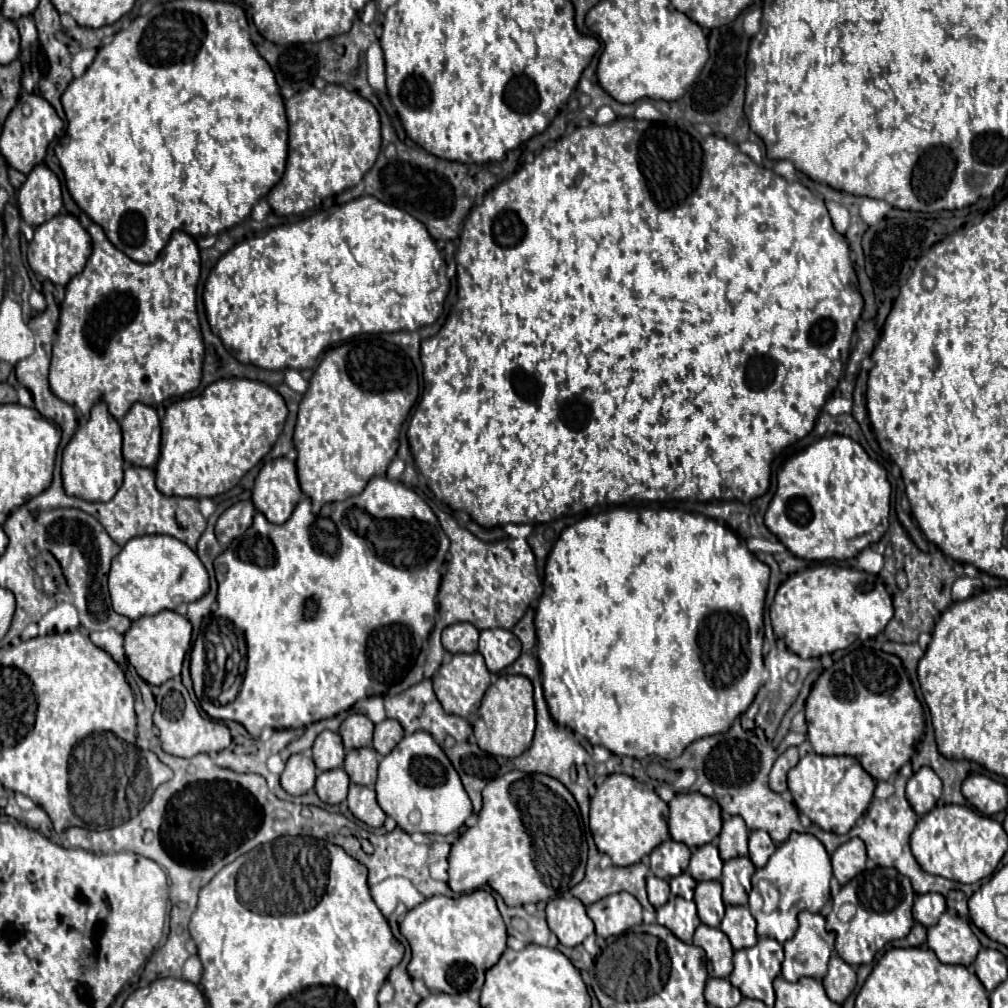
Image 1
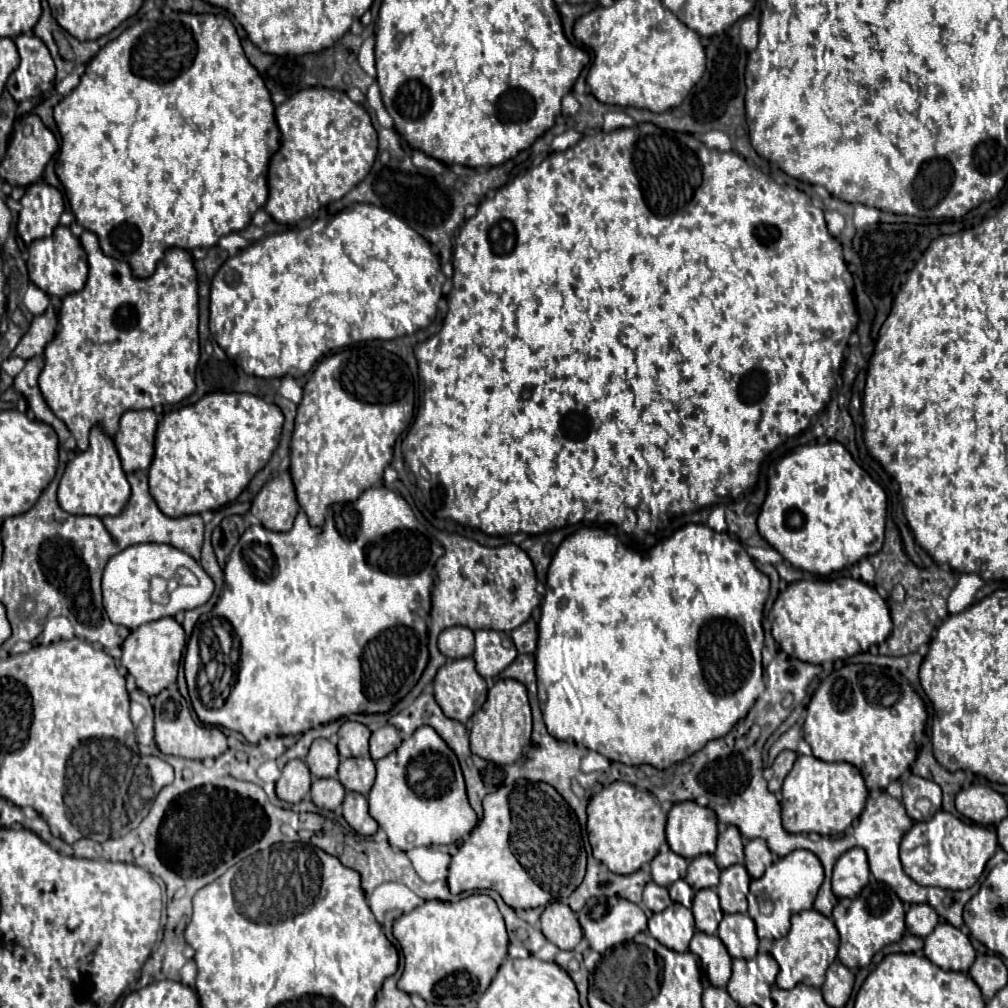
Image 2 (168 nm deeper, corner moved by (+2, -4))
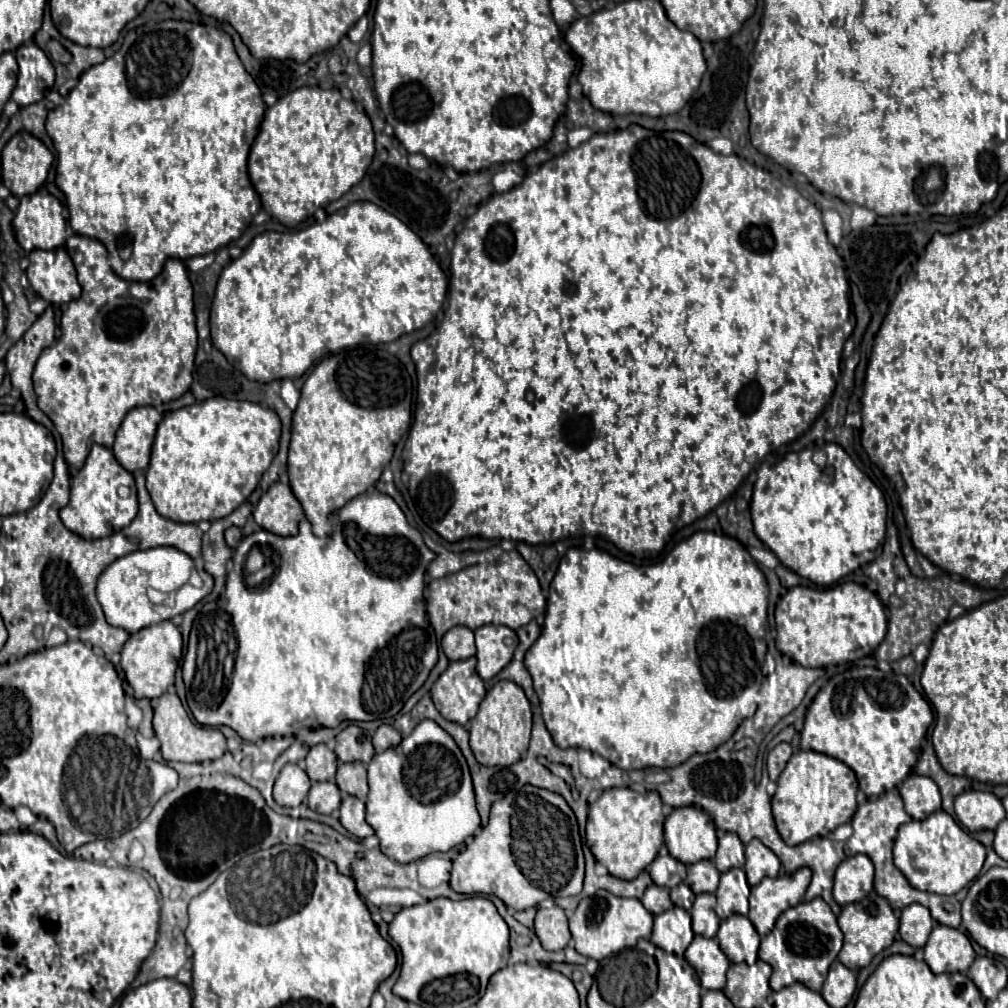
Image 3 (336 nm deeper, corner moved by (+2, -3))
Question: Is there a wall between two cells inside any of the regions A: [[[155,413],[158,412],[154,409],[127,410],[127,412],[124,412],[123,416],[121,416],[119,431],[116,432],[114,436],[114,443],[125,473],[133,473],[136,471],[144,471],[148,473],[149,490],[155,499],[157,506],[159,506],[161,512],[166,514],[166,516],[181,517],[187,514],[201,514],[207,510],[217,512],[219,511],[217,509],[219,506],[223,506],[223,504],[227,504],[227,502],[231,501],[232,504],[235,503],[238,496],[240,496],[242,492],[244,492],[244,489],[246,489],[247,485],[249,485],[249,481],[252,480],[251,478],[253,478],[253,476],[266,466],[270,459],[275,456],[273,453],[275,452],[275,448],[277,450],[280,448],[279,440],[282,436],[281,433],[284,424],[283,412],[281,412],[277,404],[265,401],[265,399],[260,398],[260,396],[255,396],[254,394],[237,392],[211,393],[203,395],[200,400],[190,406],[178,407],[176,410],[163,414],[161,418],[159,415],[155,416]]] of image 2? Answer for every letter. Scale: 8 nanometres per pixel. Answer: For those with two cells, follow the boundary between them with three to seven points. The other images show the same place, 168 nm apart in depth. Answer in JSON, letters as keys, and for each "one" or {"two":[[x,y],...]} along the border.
{"A":{"two":[[159,417],[155,430],[153,457],[147,471]]}}

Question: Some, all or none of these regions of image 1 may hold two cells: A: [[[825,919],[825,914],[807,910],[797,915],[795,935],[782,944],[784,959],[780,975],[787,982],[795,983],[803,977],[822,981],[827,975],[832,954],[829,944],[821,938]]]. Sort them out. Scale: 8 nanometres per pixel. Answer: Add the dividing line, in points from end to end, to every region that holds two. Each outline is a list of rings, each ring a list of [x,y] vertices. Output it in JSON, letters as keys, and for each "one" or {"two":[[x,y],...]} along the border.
{"A":"one"}

